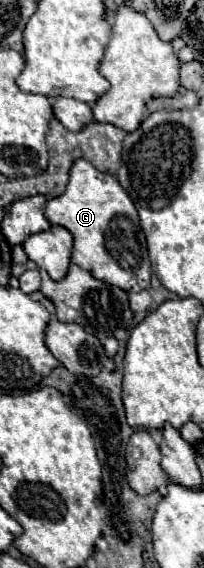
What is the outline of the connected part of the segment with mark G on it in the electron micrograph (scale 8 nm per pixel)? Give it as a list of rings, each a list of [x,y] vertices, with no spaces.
[[[77,159],[69,171],[65,193],[47,201],[45,217],[49,223],[61,225],[73,235],[71,261],[89,271],[95,279],[125,291],[143,291],[149,287],[151,263],[145,235],[139,227],[139,215],[113,175],[97,171],[85,159]]]

